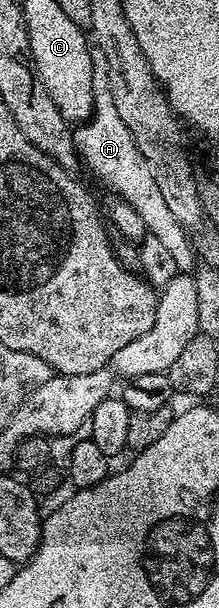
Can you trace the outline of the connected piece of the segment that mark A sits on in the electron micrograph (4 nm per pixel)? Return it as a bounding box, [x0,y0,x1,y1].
[74,45,197,275]

